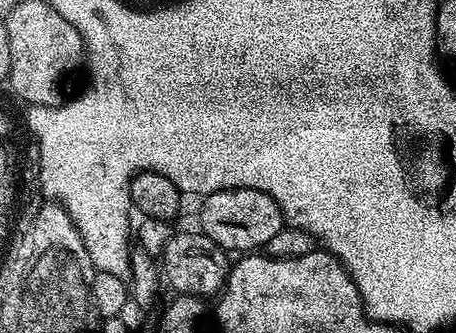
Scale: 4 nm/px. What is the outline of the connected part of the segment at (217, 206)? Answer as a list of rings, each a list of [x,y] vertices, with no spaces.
[[[232,187],[219,189],[215,193],[204,196],[201,203],[201,224],[199,230],[214,241],[226,253],[253,253],[264,249],[267,241],[275,237],[281,228],[286,226],[285,214],[267,193],[259,189],[247,187]]]

